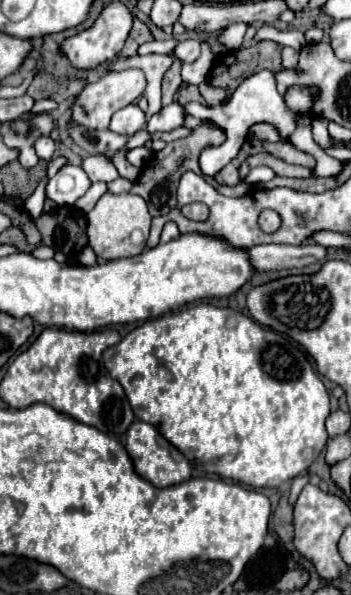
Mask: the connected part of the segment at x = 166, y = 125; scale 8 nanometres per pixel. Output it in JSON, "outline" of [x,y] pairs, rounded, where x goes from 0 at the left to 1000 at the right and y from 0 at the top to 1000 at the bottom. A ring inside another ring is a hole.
{"outline":[[[493,171],[481,178],[464,178],[425,205],[419,205],[419,218],[425,222],[487,222],[499,215],[510,215],[521,208],[527,188],[521,178]]]}

